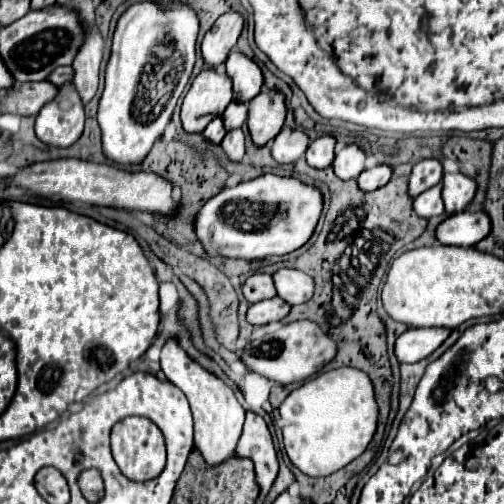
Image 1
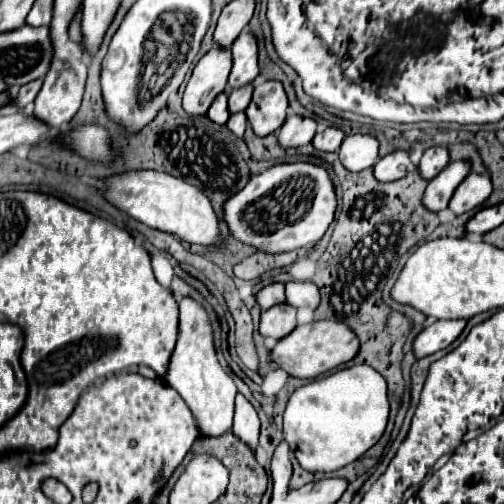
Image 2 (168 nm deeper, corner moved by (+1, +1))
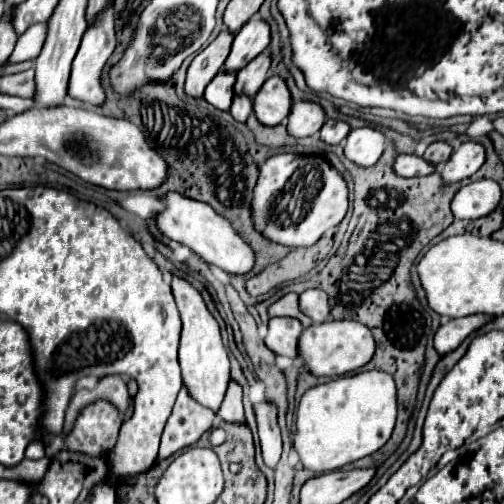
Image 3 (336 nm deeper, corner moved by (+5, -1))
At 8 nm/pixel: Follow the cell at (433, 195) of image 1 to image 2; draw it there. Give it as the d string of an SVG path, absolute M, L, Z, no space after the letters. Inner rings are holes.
M450 161L450 165L446 165L430 181L430 185L428 185L426 193L424 193L424 205L430 211L442 211L442 209L446 209L450 197L454 195L456 187L466 179L470 169L472 169L470 161Z

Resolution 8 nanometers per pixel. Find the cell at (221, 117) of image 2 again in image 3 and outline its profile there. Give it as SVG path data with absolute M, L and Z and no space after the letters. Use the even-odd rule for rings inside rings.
M224 73L216 75L216 79L206 87L204 99L218 111L228 111L234 97L234 91L232 91L234 81L236 81L236 75L224 75Z

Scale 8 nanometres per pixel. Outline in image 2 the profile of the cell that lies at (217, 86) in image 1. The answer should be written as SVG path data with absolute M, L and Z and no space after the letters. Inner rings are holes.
M210 49L194 67L184 91L184 109L190 115L206 115L218 93L226 89L232 69L232 55L228 49Z

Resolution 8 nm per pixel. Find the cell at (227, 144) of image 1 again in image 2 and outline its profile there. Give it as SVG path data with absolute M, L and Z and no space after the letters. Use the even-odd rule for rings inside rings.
M244 111L232 113L226 125L228 125L228 129L230 129L236 137L242 137L242 135L244 135L244 129L246 129L246 125L248 125L248 117L246 117Z

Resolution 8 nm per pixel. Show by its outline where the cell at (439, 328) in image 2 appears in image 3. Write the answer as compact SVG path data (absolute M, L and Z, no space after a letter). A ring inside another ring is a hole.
M468 315L468 317L460 317L460 319L450 319L448 323L440 325L436 335L434 335L434 349L440 355L446 355L450 351L454 351L472 331L476 331L478 327L482 327L490 317L486 315Z

